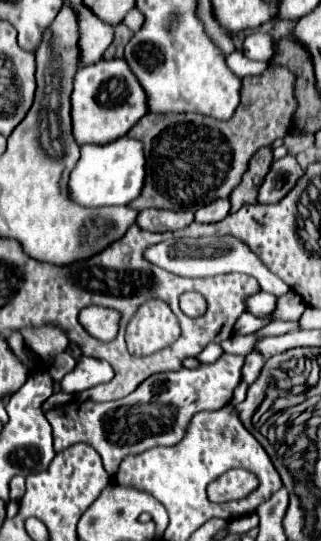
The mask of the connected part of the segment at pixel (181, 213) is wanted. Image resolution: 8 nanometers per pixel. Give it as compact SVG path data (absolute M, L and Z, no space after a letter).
M270 64L268 70L260 76L242 78L240 108L234 112L232 120L226 120L226 122L212 120L202 114L172 114L172 120L170 120L170 114L148 112L144 118L140 118L134 124L134 128L128 132L128 136L138 136L138 140L144 142L144 152L146 152L144 192L130 204L132 208L142 210L138 214L136 224L140 224L140 228L150 232L180 230L194 220L192 212L196 212L196 208L202 208L204 204L220 196L230 196L230 192L240 184L244 172L248 170L250 158L262 146L270 146L278 138L284 138L292 128L290 120L292 120L292 114L296 112L294 82L296 82L294 74L288 68L282 68L276 64Z

